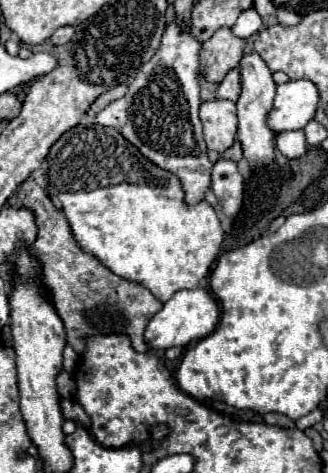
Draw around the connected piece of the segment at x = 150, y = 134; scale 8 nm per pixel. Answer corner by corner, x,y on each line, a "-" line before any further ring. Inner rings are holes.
174,18
164,30
156,54
140,66
136,78
128,86
128,94
110,102
96,114
100,126
116,128
156,166
176,174
182,180
188,204
204,198
212,172
212,162
206,156
206,142
202,138
202,122
198,118
202,104
198,86
198,52
200,42
192,36
190,28
182,28

